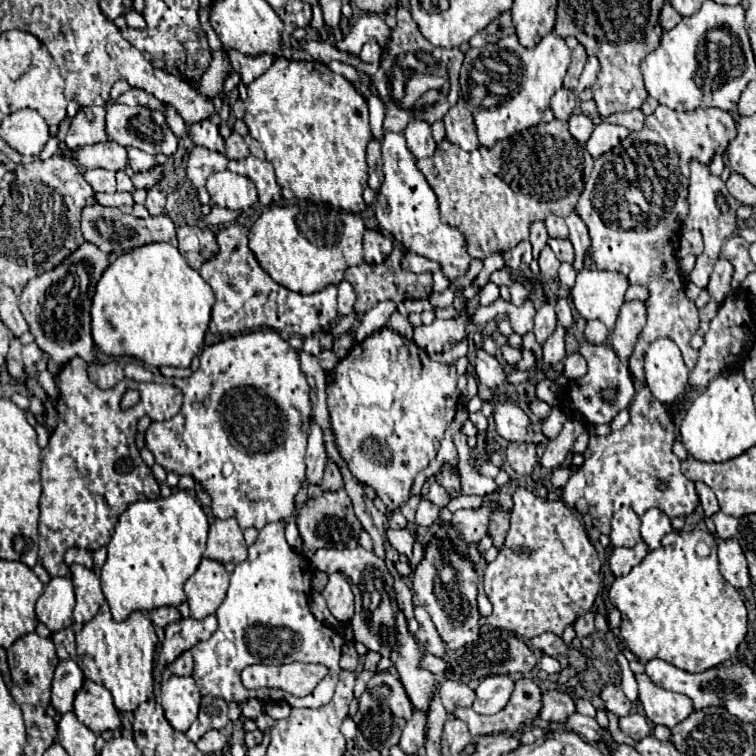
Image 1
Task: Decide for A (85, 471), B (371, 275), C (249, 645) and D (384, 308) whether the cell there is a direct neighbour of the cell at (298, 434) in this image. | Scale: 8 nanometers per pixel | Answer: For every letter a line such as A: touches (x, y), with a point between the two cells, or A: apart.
A: touches (180, 406)
B: apart
C: touches (272, 522)
D: apart

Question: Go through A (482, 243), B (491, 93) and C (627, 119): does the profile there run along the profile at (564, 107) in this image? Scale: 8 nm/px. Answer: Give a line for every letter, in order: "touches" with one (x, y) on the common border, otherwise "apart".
A: touches (560, 120)
B: touches (553, 95)
C: apart

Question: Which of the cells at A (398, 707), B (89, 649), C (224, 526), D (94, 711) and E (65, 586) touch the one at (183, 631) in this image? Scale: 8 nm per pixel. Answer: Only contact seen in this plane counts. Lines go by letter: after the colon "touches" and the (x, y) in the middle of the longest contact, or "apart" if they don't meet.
A: apart
B: touches (157, 650)
C: apart
D: apart
E: apart

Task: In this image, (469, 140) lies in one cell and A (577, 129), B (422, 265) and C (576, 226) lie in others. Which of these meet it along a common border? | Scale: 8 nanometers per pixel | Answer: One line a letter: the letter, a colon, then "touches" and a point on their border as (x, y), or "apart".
A: apart
B: apart
C: apart

